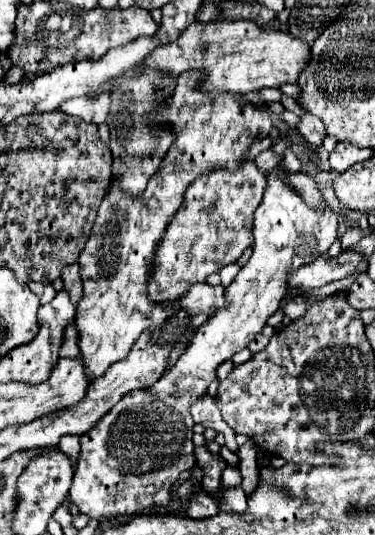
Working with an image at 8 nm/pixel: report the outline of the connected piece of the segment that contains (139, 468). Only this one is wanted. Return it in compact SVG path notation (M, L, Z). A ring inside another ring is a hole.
M269 174L263 202L255 210L253 236L255 236L255 242L253 242L251 258L239 270L235 280L227 286L229 306L219 308L215 316L209 318L209 322L195 332L191 348L179 356L179 362L171 366L161 376L161 380L157 380L147 390L135 390L127 394L97 422L95 428L91 428L87 434L81 436L81 454L77 460L77 470L69 492L71 504L75 504L81 514L87 514L89 518L105 518L109 514L145 512L147 508L167 506L171 502L173 484L181 480L183 472L195 466L195 454L193 454L195 446L191 442L195 422L189 414L189 406L193 404L193 400L197 400L207 392L207 386L217 376L215 374L217 368L225 360L229 360L235 352L247 348L247 344L257 334L263 332L267 318L279 310L281 300L287 296L285 294L287 272L313 262L317 256L327 254L331 244L337 240L337 216L331 210L325 210L325 212L311 210L279 176Z

